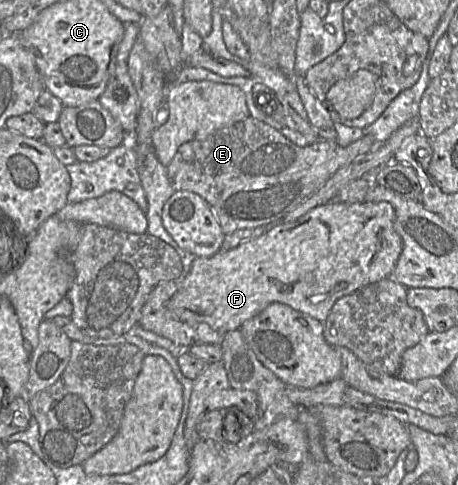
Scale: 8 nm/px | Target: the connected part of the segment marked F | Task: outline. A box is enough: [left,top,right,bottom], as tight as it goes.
[168,200,403,333]

